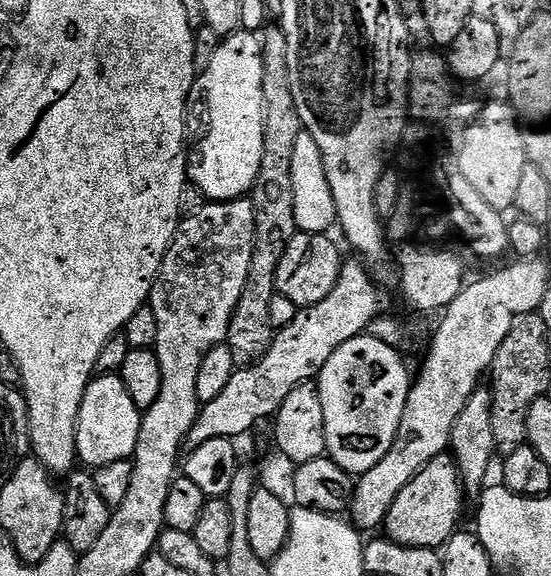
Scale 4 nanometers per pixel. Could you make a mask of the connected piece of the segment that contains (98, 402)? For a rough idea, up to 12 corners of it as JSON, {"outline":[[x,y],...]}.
{"outline":[[118,375],[87,384],[78,460],[135,456],[143,418]]}

